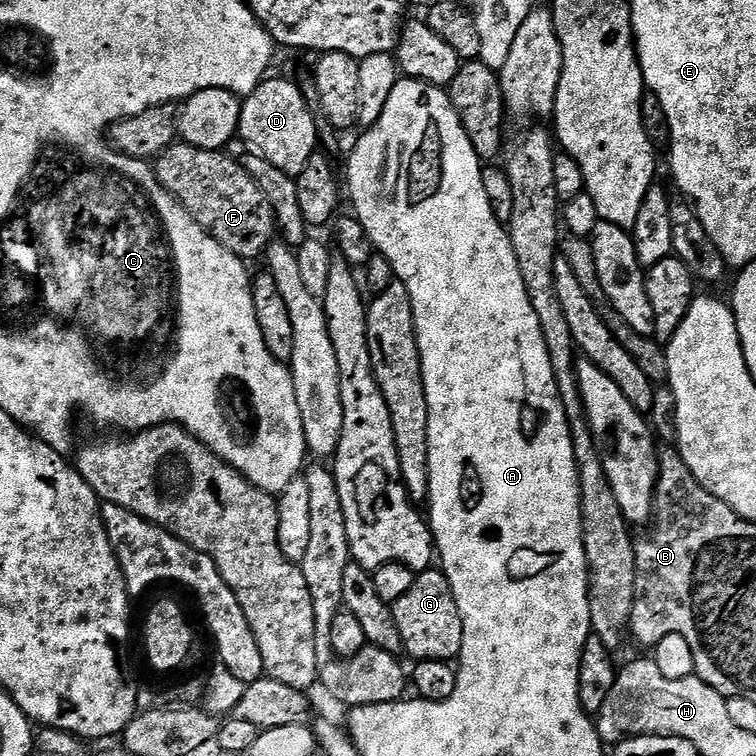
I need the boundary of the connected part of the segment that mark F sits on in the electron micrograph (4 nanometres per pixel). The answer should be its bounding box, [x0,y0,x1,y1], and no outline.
[154,142,277,262]

